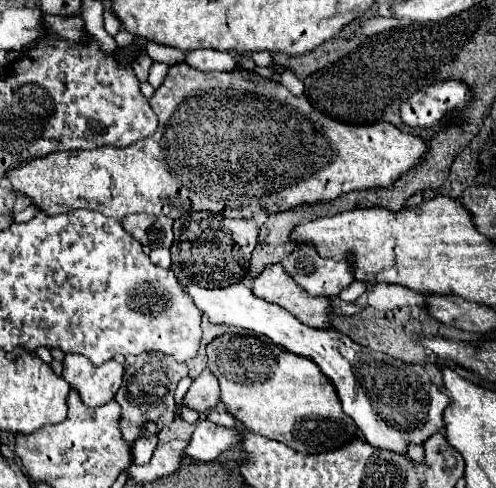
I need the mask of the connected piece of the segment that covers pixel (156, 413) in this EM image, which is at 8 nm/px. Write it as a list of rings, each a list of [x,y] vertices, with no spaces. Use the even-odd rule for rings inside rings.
[[[146,352],[136,358],[134,366],[128,366],[124,372],[124,382],[120,390],[116,392],[114,400],[122,406],[122,432],[128,442],[134,442],[134,438],[140,434],[140,428],[144,422],[154,420],[160,428],[166,428],[172,424],[176,416],[176,404],[174,404],[174,390],[176,384],[188,376],[188,366],[176,362],[174,358],[158,352]]]

